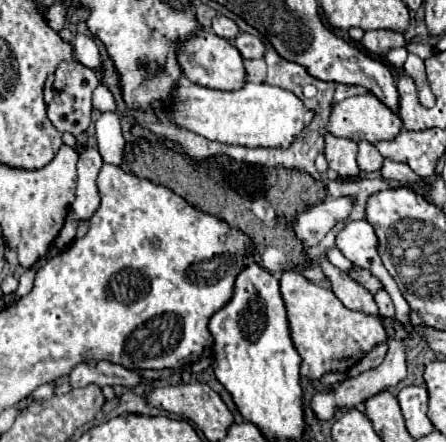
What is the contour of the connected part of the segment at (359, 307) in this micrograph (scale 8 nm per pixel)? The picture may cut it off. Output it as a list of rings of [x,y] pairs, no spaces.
[[[321,257],[321,267],[333,285],[333,293],[339,297],[339,301],[345,307],[379,317],[379,309],[373,295],[361,283],[355,283],[355,279],[351,279],[345,271],[331,265],[325,257]]]

